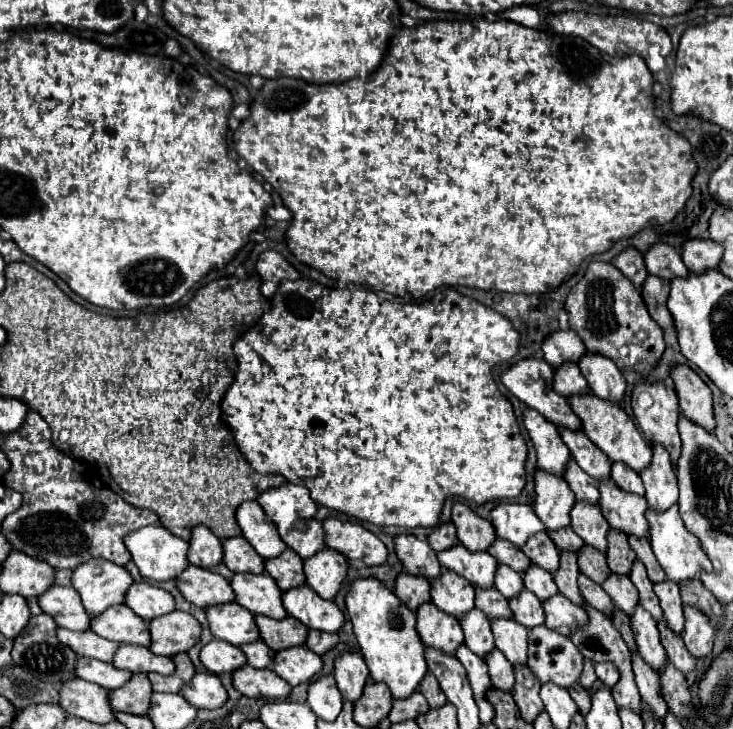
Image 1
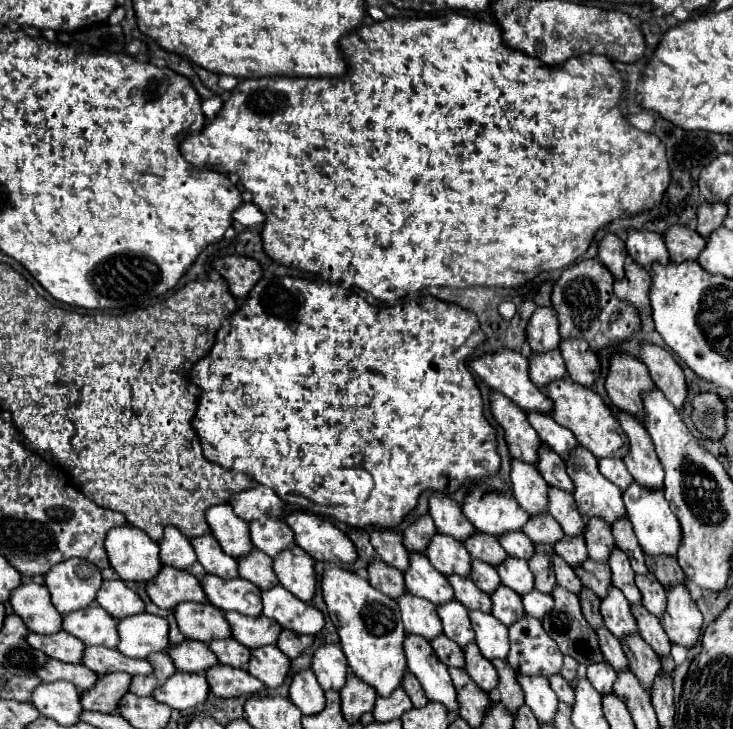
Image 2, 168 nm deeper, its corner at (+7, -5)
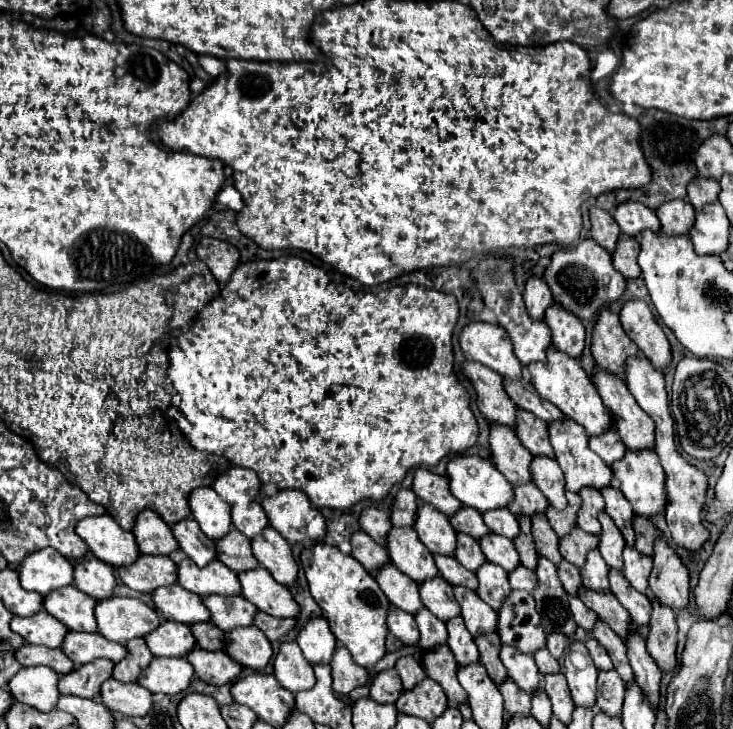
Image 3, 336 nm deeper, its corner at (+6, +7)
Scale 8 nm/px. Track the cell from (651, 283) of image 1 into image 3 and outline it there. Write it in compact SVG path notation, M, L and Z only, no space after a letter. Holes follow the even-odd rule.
M621 234L619 242L617 242L617 248L613 252L613 266L625 278L637 278L641 274L641 268L637 264L637 252L639 252L637 238Z

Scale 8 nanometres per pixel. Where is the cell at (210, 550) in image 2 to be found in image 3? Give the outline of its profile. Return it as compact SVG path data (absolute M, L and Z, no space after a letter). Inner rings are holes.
M193 518L179 520L177 524L171 526L171 532L179 544L179 548L199 566L203 568L211 560L215 560L215 550L213 550L213 540L205 538L203 532L199 530L199 524Z

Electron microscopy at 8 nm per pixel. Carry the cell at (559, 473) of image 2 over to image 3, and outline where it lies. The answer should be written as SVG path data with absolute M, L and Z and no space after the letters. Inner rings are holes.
M517 408L517 426L515 432L521 440L521 444L531 452L531 454L545 454L553 458L553 448L549 444L547 436L547 424L537 418L535 414Z

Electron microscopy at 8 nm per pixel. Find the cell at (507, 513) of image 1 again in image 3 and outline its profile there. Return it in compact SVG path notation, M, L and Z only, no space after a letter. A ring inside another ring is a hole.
M469 454L453 456L447 462L447 478L451 494L457 500L461 500L463 506L471 506L479 512L487 512L491 508L505 508L509 500L513 500L513 484L487 458L469 456Z

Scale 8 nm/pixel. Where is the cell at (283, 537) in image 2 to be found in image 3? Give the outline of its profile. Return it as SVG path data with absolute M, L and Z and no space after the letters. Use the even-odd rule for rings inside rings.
M253 500L249 506L233 504L231 506L231 520L233 520L233 526L239 532L243 532L247 538L257 536L257 532L261 532L261 528L269 526L265 520L265 512L257 500Z

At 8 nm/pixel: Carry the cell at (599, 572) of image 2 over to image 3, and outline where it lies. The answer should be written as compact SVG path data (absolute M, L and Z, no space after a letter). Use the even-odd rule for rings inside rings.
M575 526L567 536L559 538L561 556L575 566L581 566L585 562L589 548L597 548L597 536L583 532L579 526Z

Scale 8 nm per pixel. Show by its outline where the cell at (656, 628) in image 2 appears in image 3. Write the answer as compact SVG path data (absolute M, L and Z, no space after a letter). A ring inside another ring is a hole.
M609 568L609 586L611 592L617 596L621 606L629 612L631 620L637 624L647 624L649 622L649 598L641 592L637 592L625 576L621 576L619 570Z

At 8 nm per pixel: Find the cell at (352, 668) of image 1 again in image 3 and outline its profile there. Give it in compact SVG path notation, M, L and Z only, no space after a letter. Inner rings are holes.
M311 616L299 630L295 642L299 644L305 660L309 660L311 664L329 664L335 648L335 636L329 632L325 616Z

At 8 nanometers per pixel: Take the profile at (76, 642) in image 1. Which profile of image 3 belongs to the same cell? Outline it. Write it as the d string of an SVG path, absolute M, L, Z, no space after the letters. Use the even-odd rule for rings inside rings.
M39 610L33 616L21 618L21 616L13 616L11 618L11 630L17 632L27 644L41 644L47 648L61 648L61 640L65 638L65 626L57 620L53 620L53 616L49 616L49 612Z

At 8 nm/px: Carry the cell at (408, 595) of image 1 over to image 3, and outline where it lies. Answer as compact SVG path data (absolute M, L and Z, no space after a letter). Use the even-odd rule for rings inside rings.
M355 532L351 536L351 554L363 564L363 568L367 572L377 572L377 568L381 568L383 564L389 562L389 554L385 552L385 548L377 542L371 540L369 534L365 532Z

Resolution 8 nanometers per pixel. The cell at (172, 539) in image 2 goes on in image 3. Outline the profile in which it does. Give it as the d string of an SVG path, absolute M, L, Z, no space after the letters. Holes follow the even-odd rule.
M143 510L135 518L133 536L141 554L169 554L177 550L177 542L169 526L151 510Z

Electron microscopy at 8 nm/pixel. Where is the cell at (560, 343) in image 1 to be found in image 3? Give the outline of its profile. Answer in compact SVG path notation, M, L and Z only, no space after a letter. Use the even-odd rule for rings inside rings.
M531 276L531 278L527 280L523 298L525 298L527 312L529 312L535 320L543 320L545 308L547 308L549 304L553 304L553 294L549 292L549 286L545 284L543 278L537 278L537 276Z

